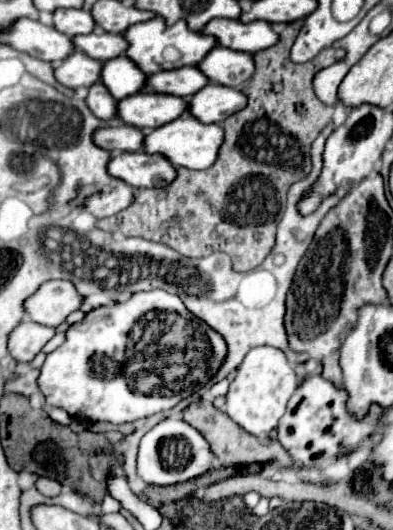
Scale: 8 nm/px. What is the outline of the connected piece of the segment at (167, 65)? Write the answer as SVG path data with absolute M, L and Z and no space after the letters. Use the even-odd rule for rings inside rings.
M155 17L155 19L149 19L147 23L137 23L135 27L129 27L123 35L131 43L131 47L127 49L127 57L133 59L135 63L139 63L139 67L147 75L167 71L167 69L179 69L179 67L185 67L185 65L199 65L203 61L203 57L217 45L217 39L213 35L189 31L189 27L183 19L173 23L173 25L167 25L163 17ZM167 47L175 47L179 51L179 59L175 63L171 63L163 57L163 51Z

